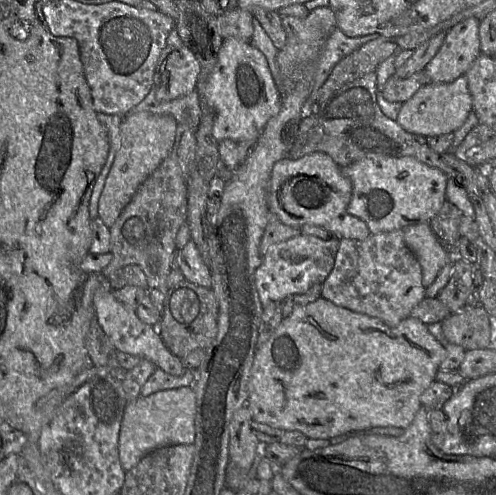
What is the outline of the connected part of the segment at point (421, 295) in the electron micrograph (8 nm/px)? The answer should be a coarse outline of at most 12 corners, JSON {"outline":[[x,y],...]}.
{"outline":[[403,229],[340,239],[321,297],[390,327],[426,297]]}

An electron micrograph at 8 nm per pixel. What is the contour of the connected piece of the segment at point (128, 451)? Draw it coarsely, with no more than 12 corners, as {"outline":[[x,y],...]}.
{"outline":[[191,387],[129,401],[118,452],[146,454],[195,441]]}

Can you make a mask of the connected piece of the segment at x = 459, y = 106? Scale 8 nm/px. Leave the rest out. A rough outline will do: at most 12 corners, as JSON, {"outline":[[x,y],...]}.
{"outline":[[465,75],[428,83],[396,122],[433,137],[454,133],[473,110]]}

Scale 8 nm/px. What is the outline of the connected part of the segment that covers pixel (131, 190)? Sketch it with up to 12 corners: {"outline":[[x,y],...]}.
{"outline":[[148,111],[122,118],[99,199],[110,228],[172,152],[177,122]]}

